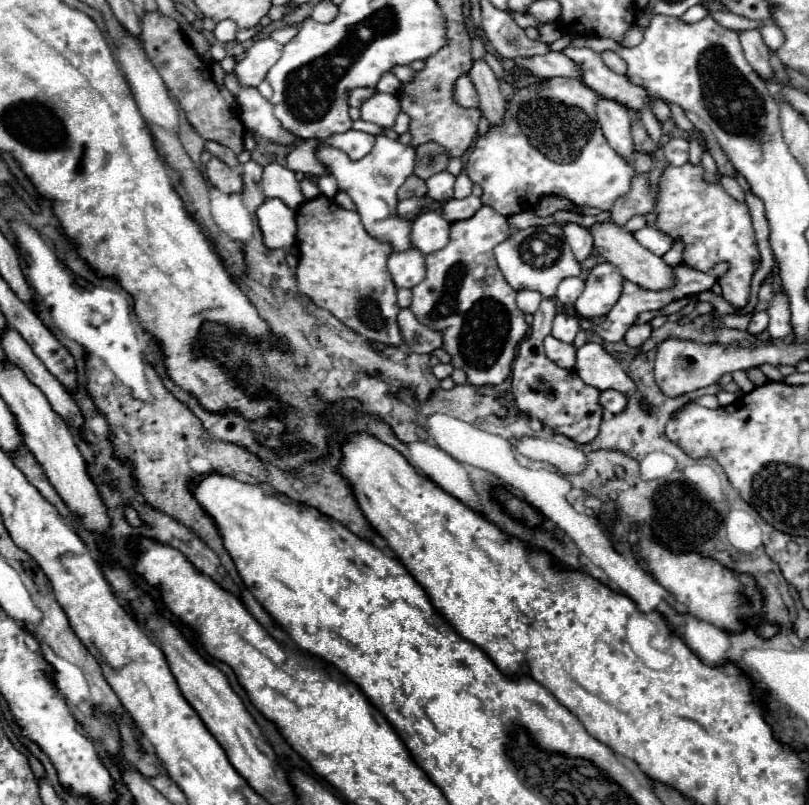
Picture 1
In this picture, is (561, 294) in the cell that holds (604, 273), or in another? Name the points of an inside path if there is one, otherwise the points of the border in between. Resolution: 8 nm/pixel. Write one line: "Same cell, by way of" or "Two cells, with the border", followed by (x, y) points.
Two cells, with the border (571, 308), (573, 304), (578, 300), (578, 297), (580, 297), (580, 295), (582, 295), (582, 293), (584, 292), (585, 280)

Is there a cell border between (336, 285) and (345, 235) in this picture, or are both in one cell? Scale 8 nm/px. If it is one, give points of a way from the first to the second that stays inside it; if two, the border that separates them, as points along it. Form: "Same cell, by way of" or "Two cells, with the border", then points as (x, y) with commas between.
Same cell, by way of (332, 248)

